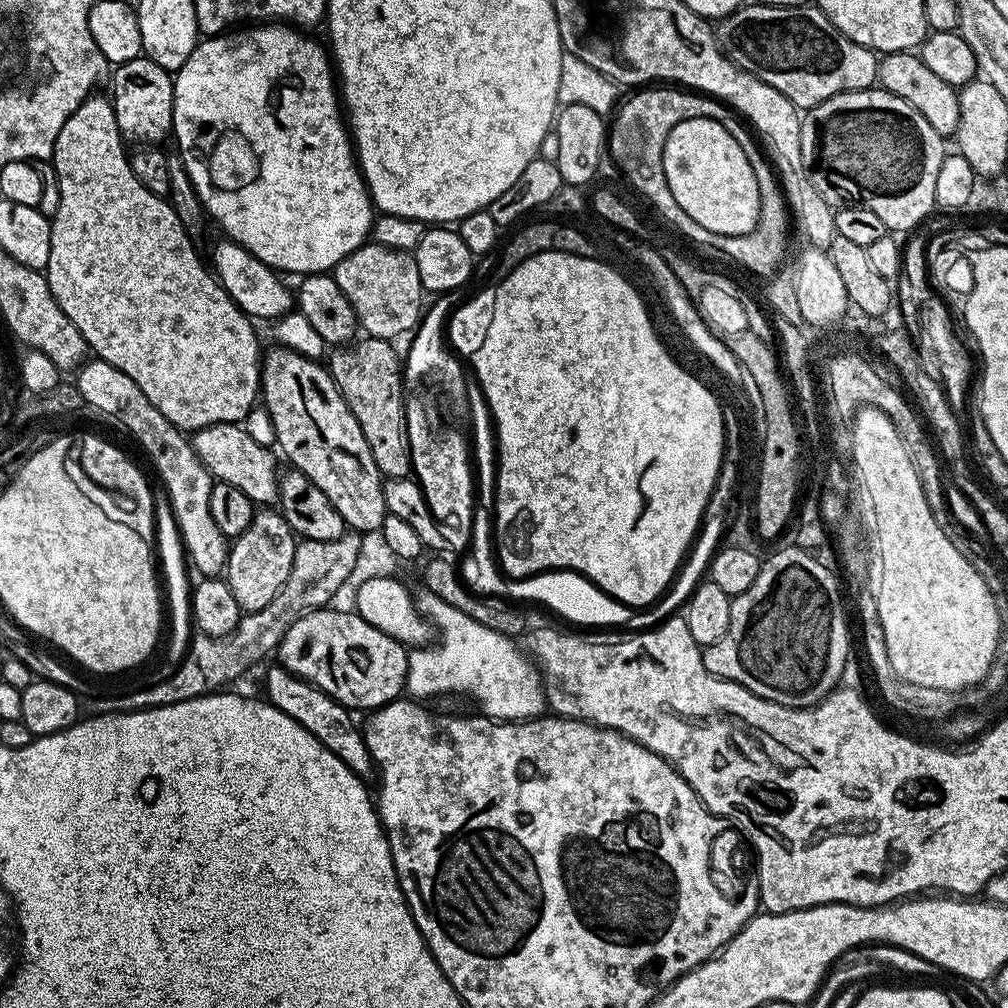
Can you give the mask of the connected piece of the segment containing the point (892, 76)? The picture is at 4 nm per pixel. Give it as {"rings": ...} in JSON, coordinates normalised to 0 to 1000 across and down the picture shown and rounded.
{"rings":[[[908,51],[883,52],[874,55],[871,60],[871,83],[877,90],[895,97],[895,101],[907,105],[907,109],[911,109],[911,113],[915,113],[915,117],[919,117],[919,121],[927,125],[931,134],[943,137],[951,132],[951,90],[937,81],[935,77],[931,77]]]}

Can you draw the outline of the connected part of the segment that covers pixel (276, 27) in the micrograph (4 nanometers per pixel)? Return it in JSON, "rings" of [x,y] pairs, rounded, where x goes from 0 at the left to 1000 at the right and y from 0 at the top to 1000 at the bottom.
{"rings":[[[258,22],[247,32],[230,30],[225,34],[199,39],[185,58],[185,62],[173,72],[171,81],[171,135],[175,139],[185,173],[209,221],[222,229],[221,233],[240,244],[252,256],[275,271],[291,270],[294,276],[311,272],[325,272],[339,256],[351,252],[366,237],[371,217],[371,203],[365,192],[365,184],[357,173],[357,165],[351,150],[351,139],[339,114],[339,99],[331,78],[331,63],[327,52],[320,43],[309,40],[297,27],[286,22]]]}

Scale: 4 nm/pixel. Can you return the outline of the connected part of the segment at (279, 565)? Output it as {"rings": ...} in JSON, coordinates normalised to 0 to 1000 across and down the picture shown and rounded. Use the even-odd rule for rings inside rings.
{"rings":[[[274,506],[255,507],[248,522],[229,537],[221,570],[228,581],[228,589],[232,589],[232,597],[236,597],[239,608],[260,605],[260,601],[265,601],[272,594],[272,589],[280,585],[288,569],[288,562],[292,562],[292,546],[295,539],[294,529],[284,519],[281,511]]]}

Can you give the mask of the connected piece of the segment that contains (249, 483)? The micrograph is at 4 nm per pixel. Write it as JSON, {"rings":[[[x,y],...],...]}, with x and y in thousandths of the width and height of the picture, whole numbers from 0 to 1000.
{"rings":[[[213,421],[207,425],[197,425],[195,429],[189,430],[190,445],[196,450],[196,454],[206,464],[207,470],[210,471],[217,479],[236,482],[244,494],[250,496],[254,502],[270,502],[275,499],[278,491],[278,477],[276,467],[274,468],[275,449],[270,444],[261,444],[238,421]]]}

